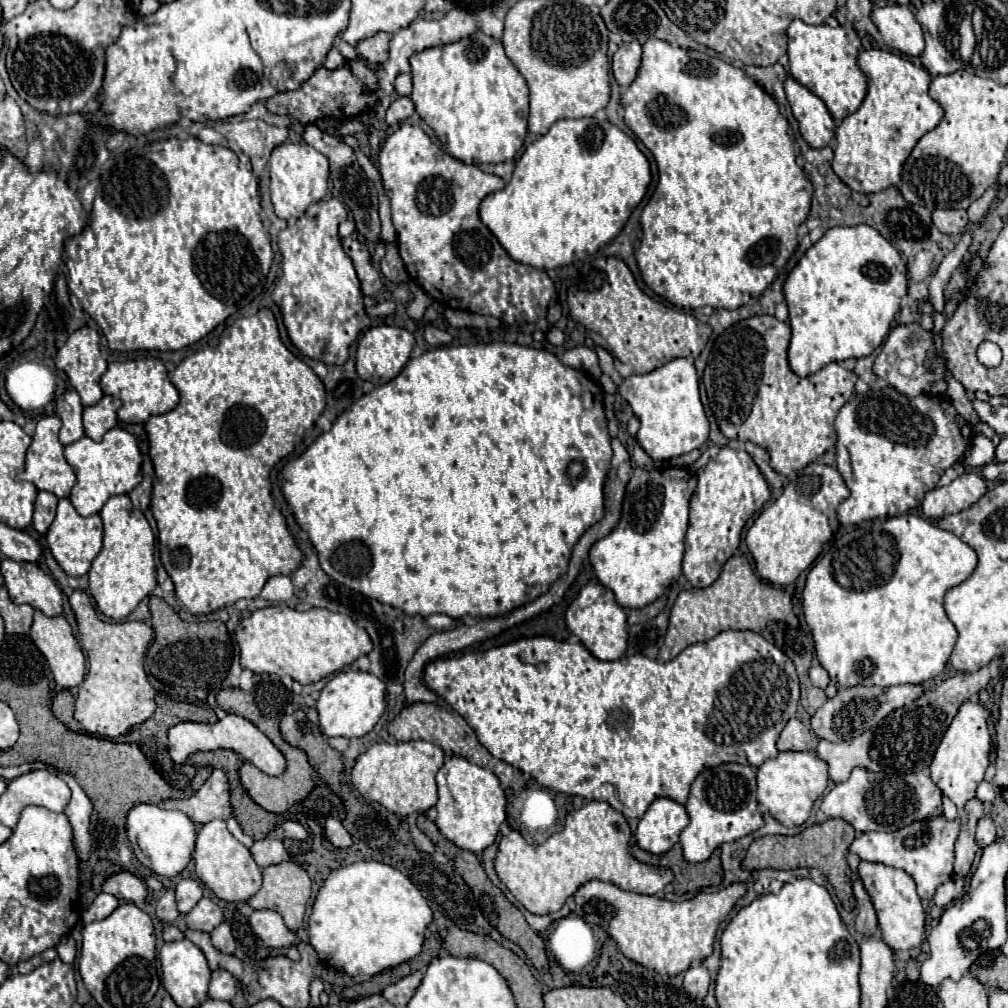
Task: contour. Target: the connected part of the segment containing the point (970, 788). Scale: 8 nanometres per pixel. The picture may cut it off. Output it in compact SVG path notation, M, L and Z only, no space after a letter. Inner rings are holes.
M966 701L958 709L956 717L952 719L948 731L944 733L942 743L938 745L934 759L930 763L930 777L932 781L942 789L942 793L956 803L956 807L962 811L962 807L974 797L978 783L984 779L984 771L990 763L990 735L988 735L988 721L990 711L976 703Z

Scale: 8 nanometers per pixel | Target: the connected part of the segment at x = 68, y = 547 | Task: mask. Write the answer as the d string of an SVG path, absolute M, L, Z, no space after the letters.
M60 499L56 519L54 519L54 523L50 525L50 529L46 533L46 541L48 541L48 547L54 555L54 559L58 561L58 565L68 575L72 575L72 577L86 575L90 571L90 565L92 565L94 557L102 549L102 519L100 519L100 515L82 517L82 515L76 513L70 499Z

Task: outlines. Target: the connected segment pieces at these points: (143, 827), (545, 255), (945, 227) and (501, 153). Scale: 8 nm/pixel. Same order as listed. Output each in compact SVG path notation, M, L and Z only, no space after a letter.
M140 803L128 813L126 821L128 839L136 839L142 853L150 859L150 869L162 877L176 877L190 863L196 841L196 825L182 811L168 811L160 805Z
M594 117L562 119L556 121L546 135L526 147L516 161L510 183L482 201L480 219L514 261L542 271L556 269L586 259L612 241L628 221L630 213L644 199L648 185L650 163L630 135L610 121L598 121Z
M938 209L932 213L934 227L946 235L962 233L968 225L968 215L964 209Z
M476 31L450 45L430 47L410 57L416 113L434 129L444 149L462 163L502 163L514 159L528 133L528 85L504 53L502 41Z

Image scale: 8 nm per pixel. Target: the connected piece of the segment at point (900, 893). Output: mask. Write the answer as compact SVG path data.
M860 861L858 875L860 875L866 891L872 897L874 909L878 913L880 935L890 945L890 949L908 951L912 947L918 947L924 939L926 913L924 913L924 907L922 907L918 893L916 893L914 879L902 869L888 867L882 863L868 863L868 861Z

